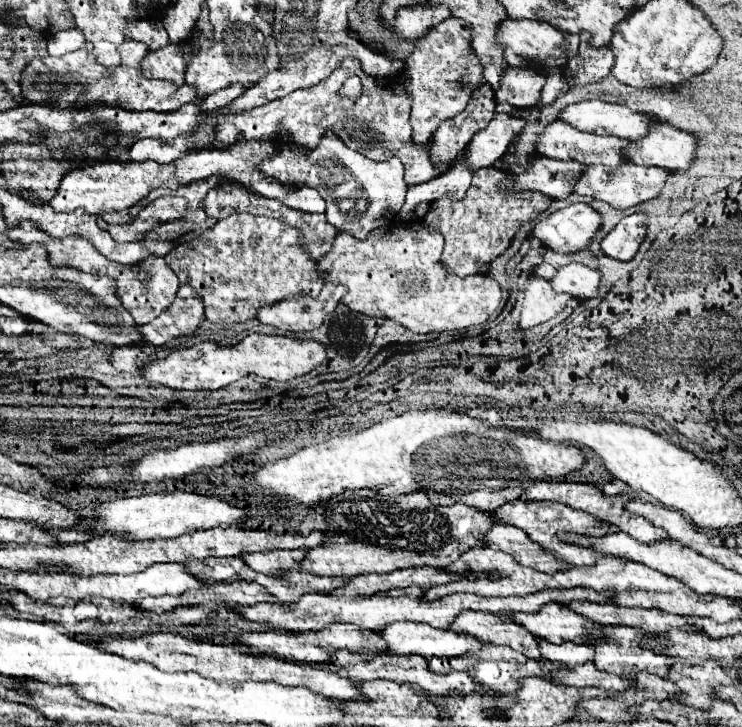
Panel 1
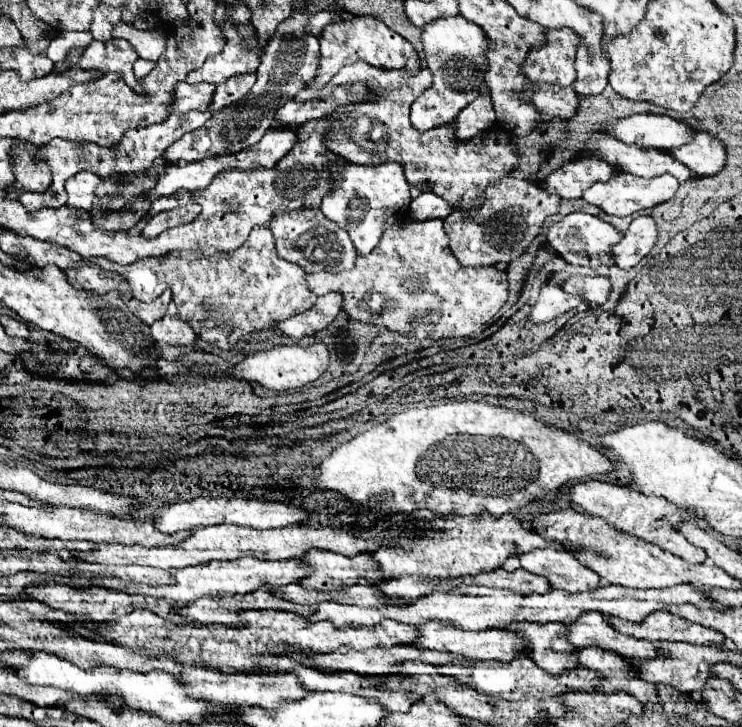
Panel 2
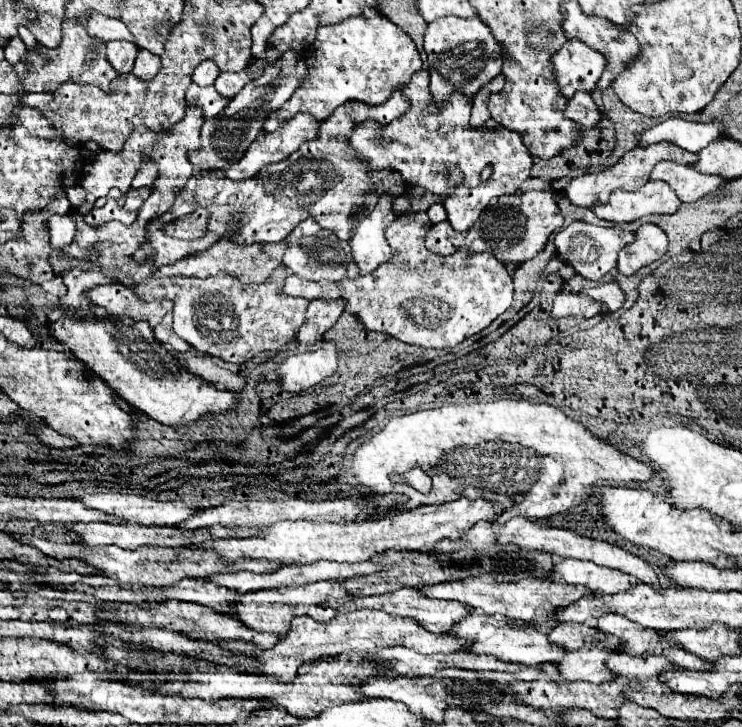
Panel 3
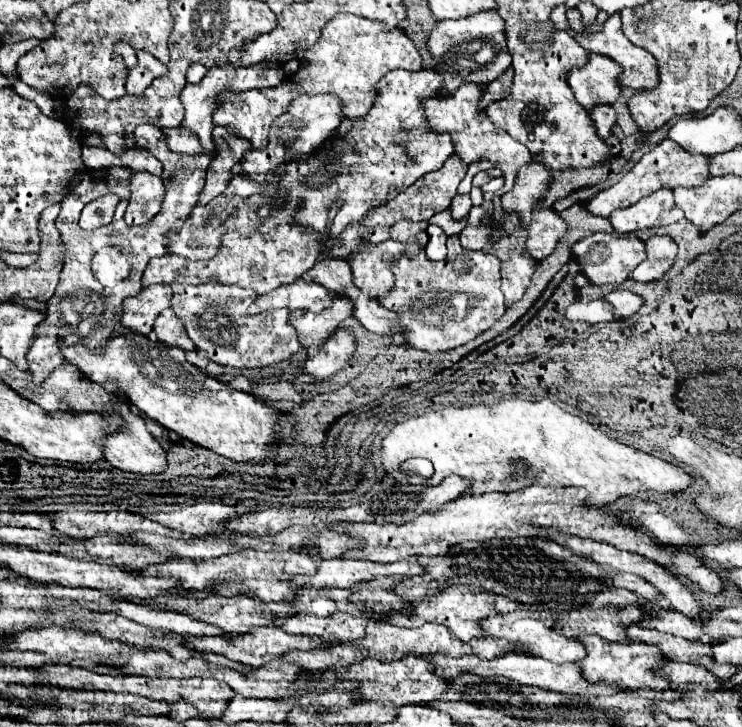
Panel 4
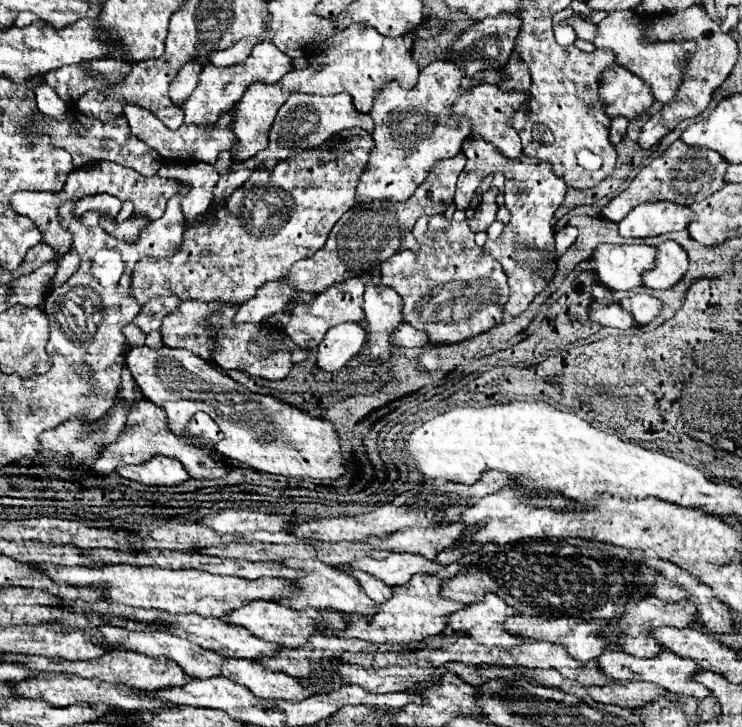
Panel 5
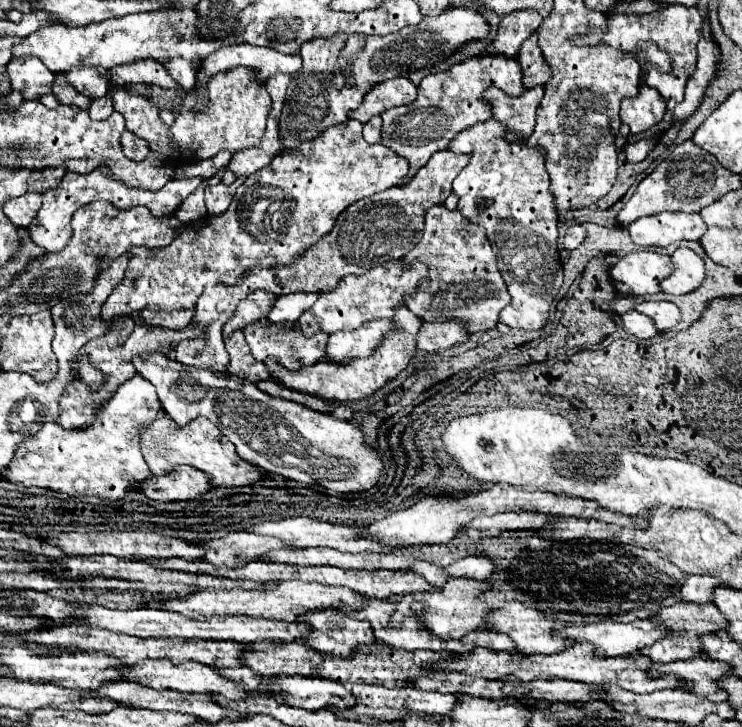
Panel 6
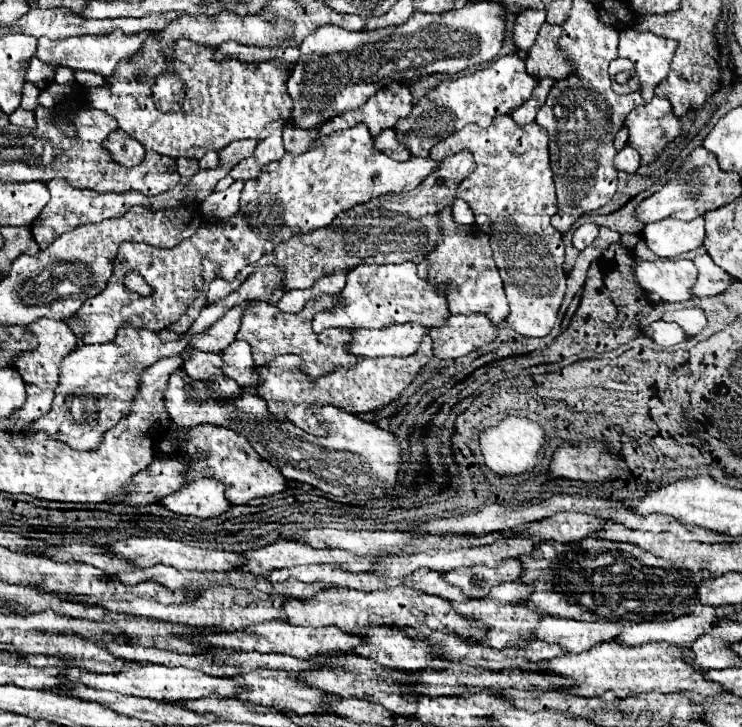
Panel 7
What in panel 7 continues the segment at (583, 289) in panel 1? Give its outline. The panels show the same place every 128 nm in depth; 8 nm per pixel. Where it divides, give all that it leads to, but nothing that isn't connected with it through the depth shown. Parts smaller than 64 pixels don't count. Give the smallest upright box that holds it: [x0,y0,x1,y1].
[662,308,706,336]

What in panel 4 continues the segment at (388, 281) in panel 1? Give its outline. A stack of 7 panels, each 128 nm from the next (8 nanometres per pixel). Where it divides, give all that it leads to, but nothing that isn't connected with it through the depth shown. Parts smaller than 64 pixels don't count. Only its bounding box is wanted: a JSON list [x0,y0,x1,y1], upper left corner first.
[250,220,506,352]

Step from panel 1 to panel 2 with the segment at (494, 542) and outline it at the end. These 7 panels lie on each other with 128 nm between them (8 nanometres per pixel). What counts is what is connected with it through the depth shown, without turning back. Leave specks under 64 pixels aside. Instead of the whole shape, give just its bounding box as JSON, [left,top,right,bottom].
[518,548,600,592]

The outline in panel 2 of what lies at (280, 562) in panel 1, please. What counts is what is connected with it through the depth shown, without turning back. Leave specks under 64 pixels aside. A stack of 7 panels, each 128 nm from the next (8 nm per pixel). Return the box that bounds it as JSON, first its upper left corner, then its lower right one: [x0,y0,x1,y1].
[298,550,386,590]

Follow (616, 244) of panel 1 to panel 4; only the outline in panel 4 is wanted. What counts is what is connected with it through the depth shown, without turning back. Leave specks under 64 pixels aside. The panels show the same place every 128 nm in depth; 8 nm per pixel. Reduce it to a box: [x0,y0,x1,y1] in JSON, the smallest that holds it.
[630,236,678,282]

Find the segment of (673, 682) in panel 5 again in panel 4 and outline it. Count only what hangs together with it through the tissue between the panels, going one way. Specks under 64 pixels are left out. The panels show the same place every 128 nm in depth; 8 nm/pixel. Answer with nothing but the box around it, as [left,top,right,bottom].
[576,634,668,690]

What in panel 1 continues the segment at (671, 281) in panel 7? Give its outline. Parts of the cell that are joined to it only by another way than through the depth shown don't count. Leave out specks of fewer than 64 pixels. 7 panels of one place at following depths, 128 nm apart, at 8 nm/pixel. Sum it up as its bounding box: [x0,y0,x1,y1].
[532,202,600,252]

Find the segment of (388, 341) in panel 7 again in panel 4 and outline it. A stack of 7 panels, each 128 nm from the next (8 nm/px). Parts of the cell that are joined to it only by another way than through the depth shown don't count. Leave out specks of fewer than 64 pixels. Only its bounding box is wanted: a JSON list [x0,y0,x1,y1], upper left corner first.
[304,330,354,380]

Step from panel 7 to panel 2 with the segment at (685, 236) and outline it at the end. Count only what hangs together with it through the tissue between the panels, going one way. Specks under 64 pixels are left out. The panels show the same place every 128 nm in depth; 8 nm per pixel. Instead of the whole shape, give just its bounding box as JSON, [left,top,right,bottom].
[584,172,678,216]

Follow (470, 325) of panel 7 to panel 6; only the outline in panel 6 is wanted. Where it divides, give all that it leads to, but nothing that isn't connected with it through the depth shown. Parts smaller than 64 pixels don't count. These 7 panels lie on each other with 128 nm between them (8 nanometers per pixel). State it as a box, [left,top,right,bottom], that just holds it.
[416,320,468,352]

